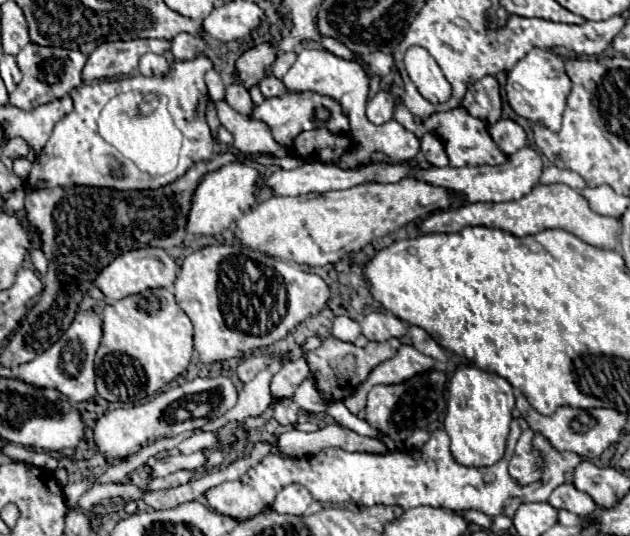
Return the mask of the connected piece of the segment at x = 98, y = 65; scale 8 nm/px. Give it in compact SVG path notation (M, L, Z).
M128 40L128 42L104 42L88 58L82 76L86 82L98 78L114 78L134 74L138 60L148 54L164 54L170 50L170 40Z

